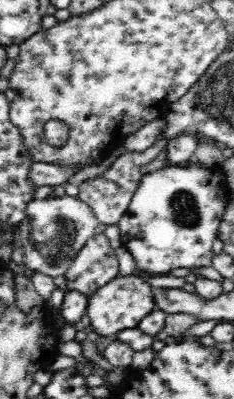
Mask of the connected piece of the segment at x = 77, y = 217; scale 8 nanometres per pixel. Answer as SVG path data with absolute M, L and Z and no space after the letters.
M65 195L51 199L33 199L25 210L26 217L17 225L16 241L23 254L24 269L40 272L51 278L64 275L72 260L93 234L100 223L91 207L78 197Z

